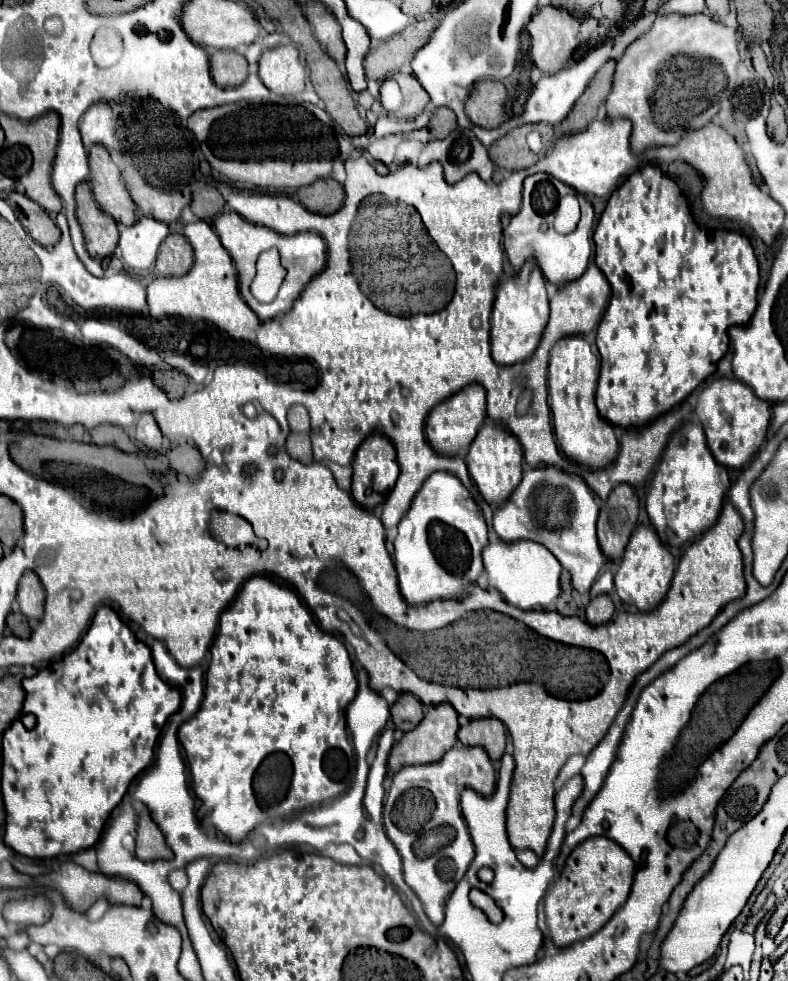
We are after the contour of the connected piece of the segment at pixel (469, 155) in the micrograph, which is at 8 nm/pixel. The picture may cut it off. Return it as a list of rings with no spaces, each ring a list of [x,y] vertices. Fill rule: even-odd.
[[[456,129],[446,139],[428,141],[418,157],[418,167],[440,161],[444,167],[446,183],[458,183],[468,173],[478,173],[482,181],[490,181],[494,165],[486,147],[468,129]]]

